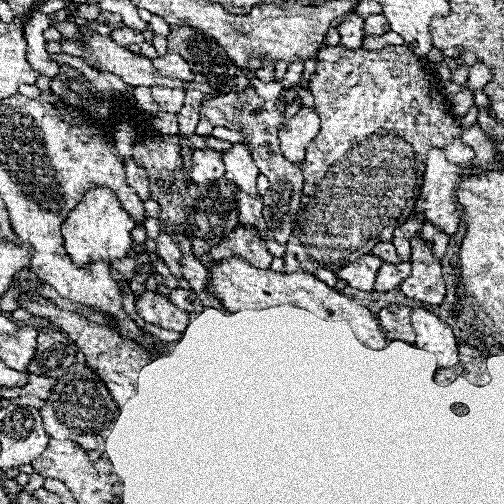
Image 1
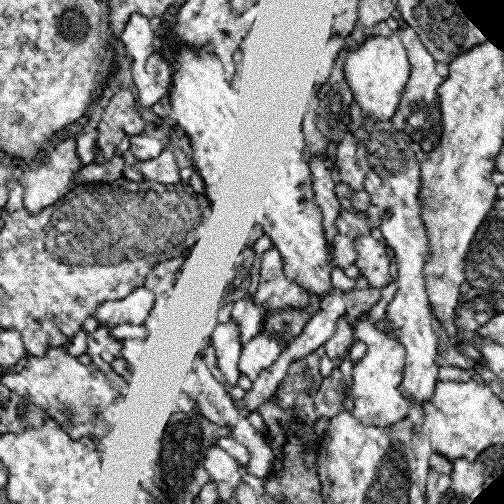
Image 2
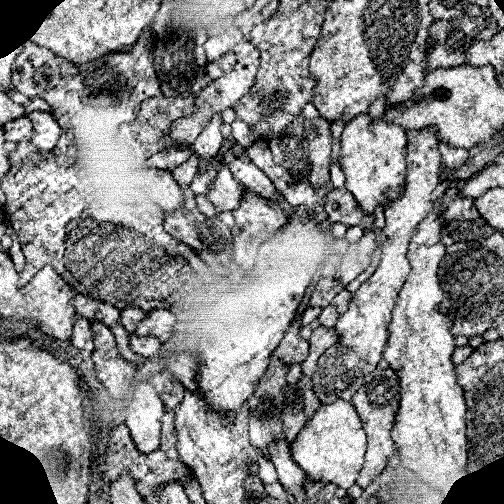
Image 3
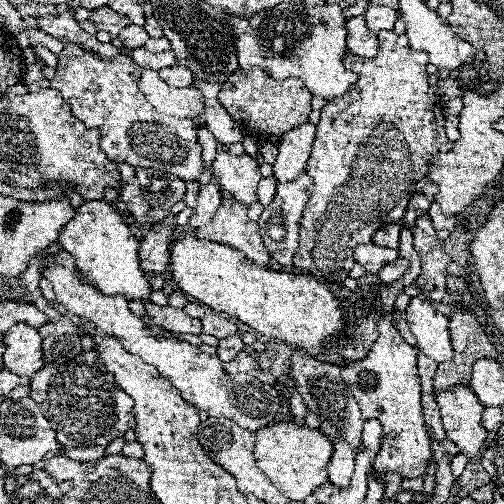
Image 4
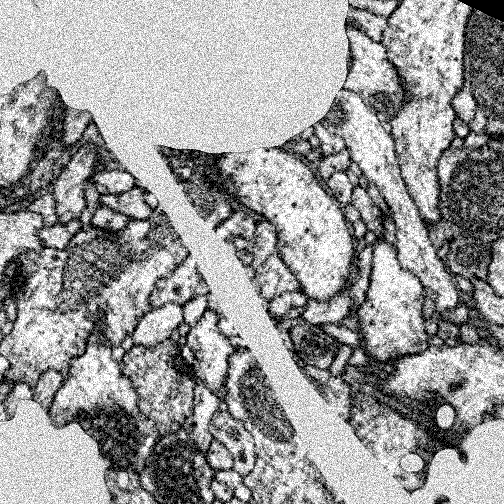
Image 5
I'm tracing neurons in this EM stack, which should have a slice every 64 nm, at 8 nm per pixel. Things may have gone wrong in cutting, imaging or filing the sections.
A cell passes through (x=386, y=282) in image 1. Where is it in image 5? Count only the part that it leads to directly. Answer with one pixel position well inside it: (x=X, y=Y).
(x=116, y=181)

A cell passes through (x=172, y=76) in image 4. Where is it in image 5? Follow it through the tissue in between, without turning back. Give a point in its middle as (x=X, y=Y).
(x=218, y=455)

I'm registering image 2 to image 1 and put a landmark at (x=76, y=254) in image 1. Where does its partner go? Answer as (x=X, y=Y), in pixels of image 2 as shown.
(x=396, y=363)

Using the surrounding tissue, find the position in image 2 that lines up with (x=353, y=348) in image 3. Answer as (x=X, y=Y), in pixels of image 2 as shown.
(x=388, y=169)

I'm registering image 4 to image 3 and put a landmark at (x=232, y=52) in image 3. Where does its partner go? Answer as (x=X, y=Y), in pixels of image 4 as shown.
(x=157, y=75)

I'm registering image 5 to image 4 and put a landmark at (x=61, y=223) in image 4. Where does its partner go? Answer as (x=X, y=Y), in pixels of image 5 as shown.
(x=420, y=358)

